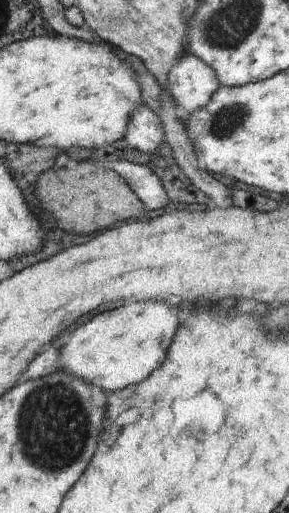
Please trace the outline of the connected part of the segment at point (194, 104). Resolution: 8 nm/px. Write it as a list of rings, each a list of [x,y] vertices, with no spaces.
[[[192,54],[172,67],[167,80],[172,99],[189,115],[204,107],[222,86],[216,72]]]

